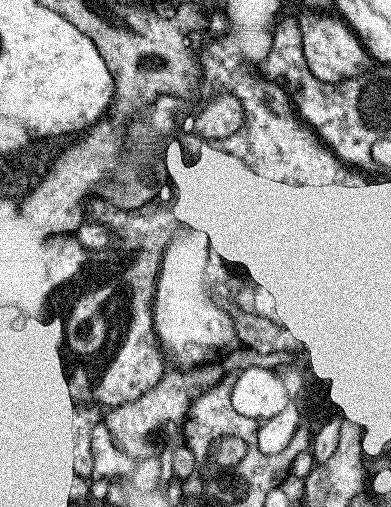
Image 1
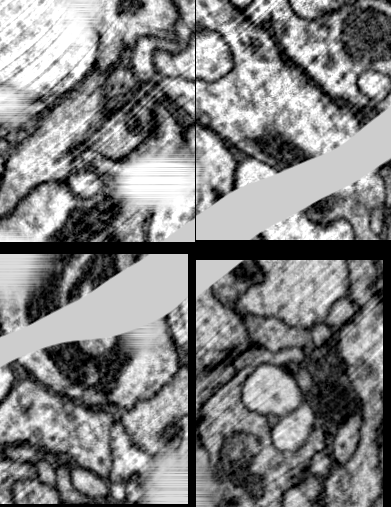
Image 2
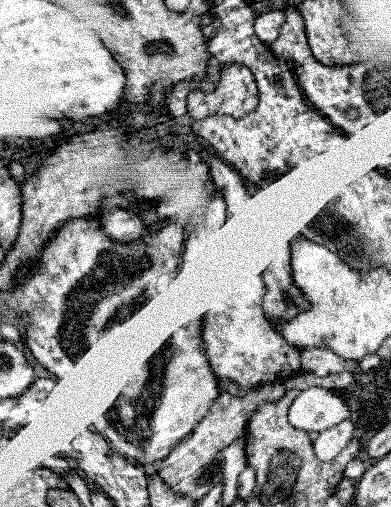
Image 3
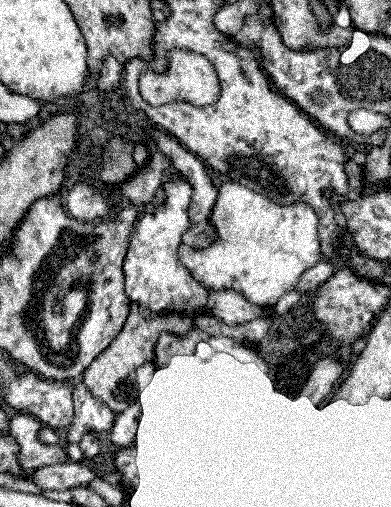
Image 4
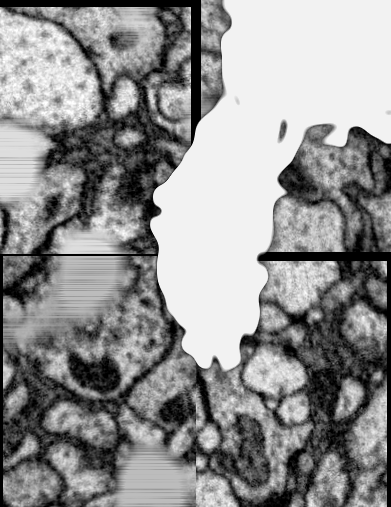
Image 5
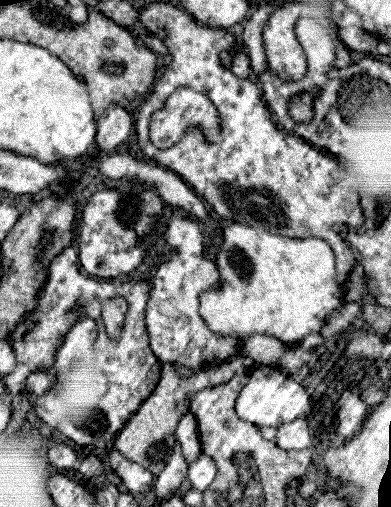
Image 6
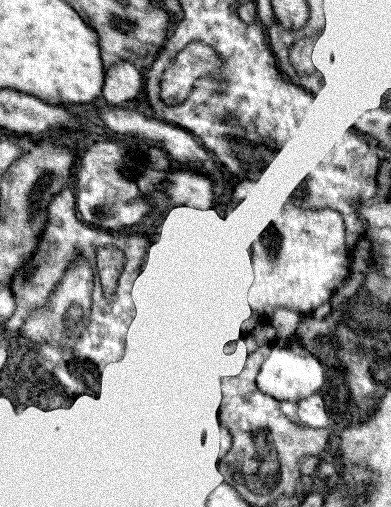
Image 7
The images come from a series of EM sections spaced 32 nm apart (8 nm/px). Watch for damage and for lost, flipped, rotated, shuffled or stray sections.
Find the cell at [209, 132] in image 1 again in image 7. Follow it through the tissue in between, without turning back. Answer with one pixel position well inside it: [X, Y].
[194, 60]

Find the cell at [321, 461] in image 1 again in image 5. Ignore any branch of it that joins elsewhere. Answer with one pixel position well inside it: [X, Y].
[352, 394]

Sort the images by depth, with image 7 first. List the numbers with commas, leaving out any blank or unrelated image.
7, 6, 5, 4, 3, 2, 1

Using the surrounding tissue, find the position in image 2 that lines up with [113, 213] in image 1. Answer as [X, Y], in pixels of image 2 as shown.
[101, 161]

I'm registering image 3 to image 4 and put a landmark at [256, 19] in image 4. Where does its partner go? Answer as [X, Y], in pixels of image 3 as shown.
[288, 29]

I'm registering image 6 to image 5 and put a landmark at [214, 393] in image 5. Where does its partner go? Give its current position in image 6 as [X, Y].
[206, 427]

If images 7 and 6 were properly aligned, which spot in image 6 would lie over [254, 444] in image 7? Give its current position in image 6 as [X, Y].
[237, 470]

